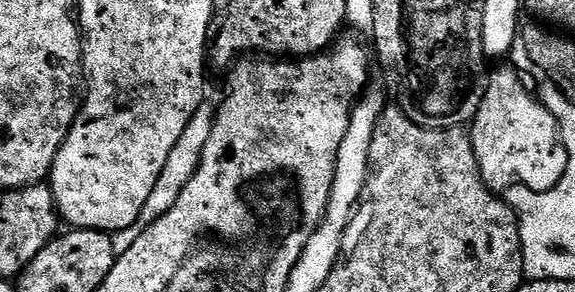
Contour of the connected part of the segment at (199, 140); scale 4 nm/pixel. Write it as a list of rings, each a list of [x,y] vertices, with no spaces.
[[[206,101],[199,105],[199,109],[195,113],[195,117],[191,117],[183,137],[179,137],[175,149],[171,149],[171,157],[167,157],[167,165],[163,165],[163,173],[159,173],[159,181],[155,183],[151,197],[147,197],[147,205],[143,205],[143,213],[139,213],[137,226],[128,227],[113,235],[113,248],[117,256],[127,253],[127,249],[131,249],[131,245],[135,245],[141,232],[146,231],[151,225],[155,225],[155,221],[159,221],[159,217],[163,217],[163,213],[167,213],[179,201],[179,195],[183,193],[183,189],[197,172],[197,166],[201,164],[201,155],[213,132],[213,122],[217,120],[217,109],[218,104],[212,103],[212,101]]]

